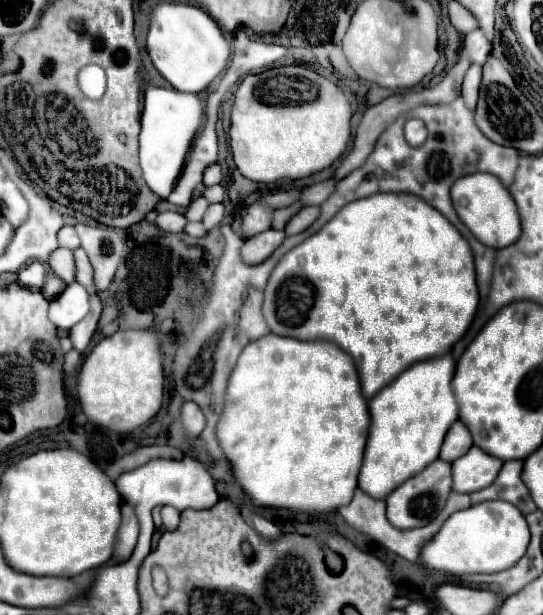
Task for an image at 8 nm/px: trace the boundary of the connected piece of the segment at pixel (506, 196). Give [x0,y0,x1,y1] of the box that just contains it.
[451,172,521,250]

